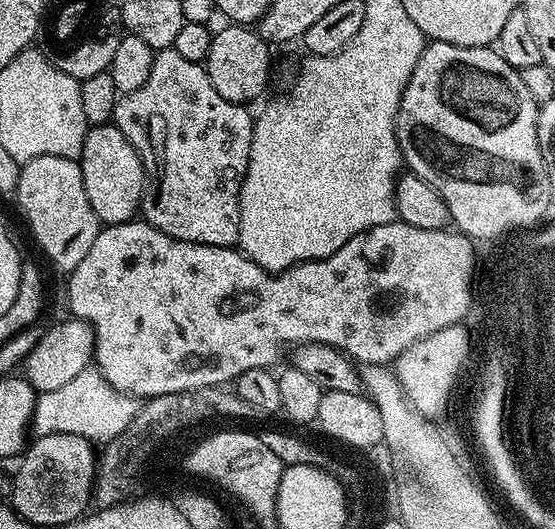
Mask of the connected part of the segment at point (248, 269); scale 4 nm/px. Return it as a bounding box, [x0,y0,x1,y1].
[67,219,477,399]

